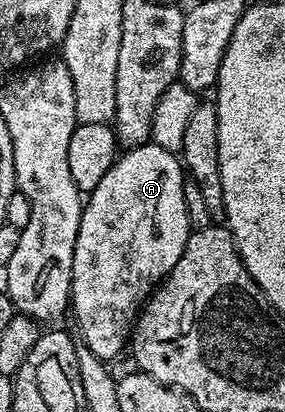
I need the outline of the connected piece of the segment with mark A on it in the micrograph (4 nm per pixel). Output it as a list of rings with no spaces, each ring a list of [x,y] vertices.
[[[149,142],[127,149],[110,170],[106,170],[102,182],[87,193],[74,246],[70,310],[76,314],[80,326],[79,339],[106,362],[112,362],[123,348],[129,347],[134,325],[149,296],[170,270],[174,270],[178,258],[182,258],[182,250],[186,250],[190,225],[184,201],[185,179],[186,172],[177,153],[162,150],[162,146]]]

